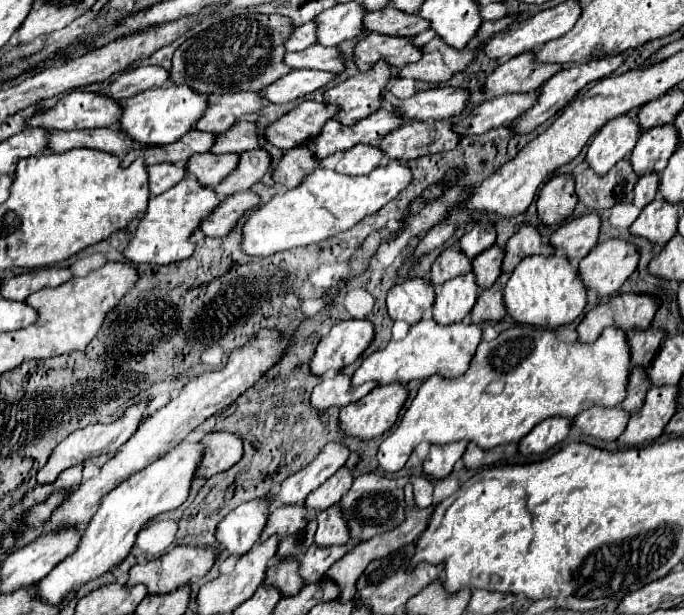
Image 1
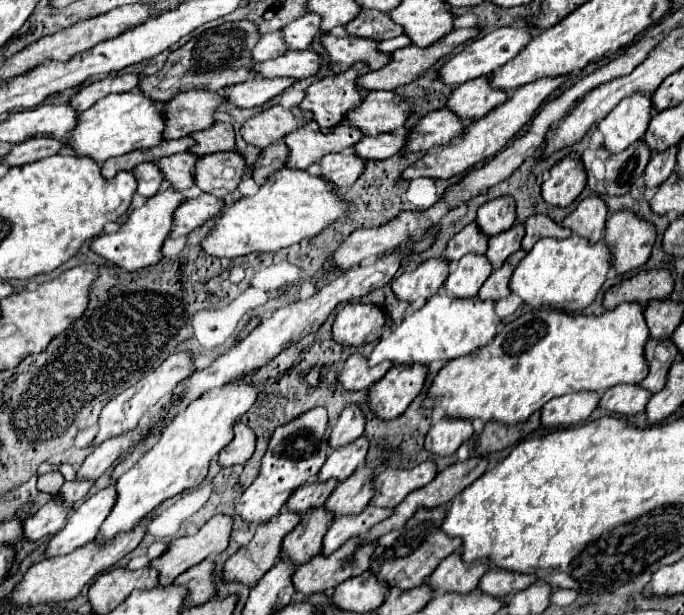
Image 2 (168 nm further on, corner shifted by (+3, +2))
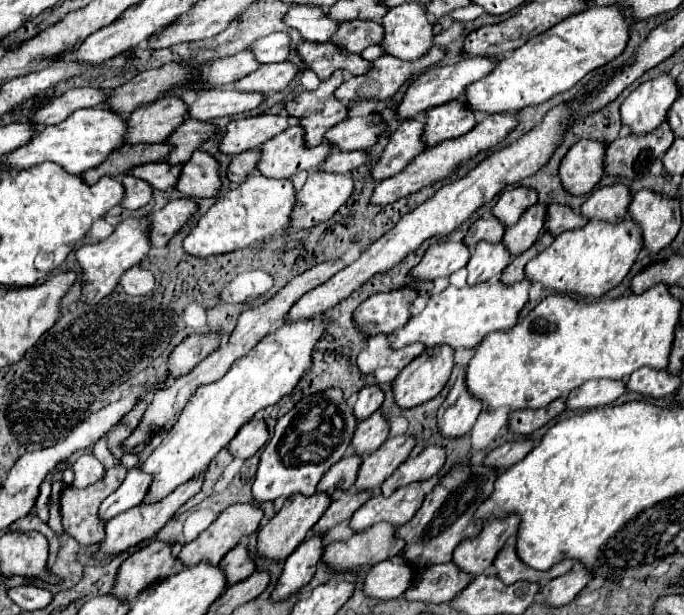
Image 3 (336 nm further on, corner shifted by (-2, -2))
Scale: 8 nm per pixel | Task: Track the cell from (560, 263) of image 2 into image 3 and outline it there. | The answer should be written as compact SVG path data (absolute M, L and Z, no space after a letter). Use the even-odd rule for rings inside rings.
M630 216L616 224L604 222L604 220L590 220L584 228L566 230L560 236L556 236L556 240L546 250L542 250L536 258L532 258L526 264L526 278L530 278L532 282L542 282L546 290L552 290L552 292L580 294L584 298L600 298L602 294L606 294L608 290L612 290L624 280L632 264L636 262L640 250L642 250L642 234L638 224Z

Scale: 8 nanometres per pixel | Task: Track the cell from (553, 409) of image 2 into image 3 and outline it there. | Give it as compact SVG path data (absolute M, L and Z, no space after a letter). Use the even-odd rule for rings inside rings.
M590 380L570 392L566 404L568 410L590 410L612 404L626 390L624 380Z

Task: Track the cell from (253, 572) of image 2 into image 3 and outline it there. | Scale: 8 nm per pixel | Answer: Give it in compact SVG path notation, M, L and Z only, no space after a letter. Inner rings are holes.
M316 492L314 496L300 496L300 494L290 496L284 502L282 510L272 520L268 520L266 526L260 528L260 532L258 532L258 554L264 556L264 558L270 558L270 560L288 558L296 550L296 546L306 540L306 536L310 534L314 524L326 512L328 504L330 504L330 494L328 492Z

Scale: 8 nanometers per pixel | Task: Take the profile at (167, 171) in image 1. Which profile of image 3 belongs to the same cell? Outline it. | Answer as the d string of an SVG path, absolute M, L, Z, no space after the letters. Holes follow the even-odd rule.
M124 174L118 176L116 180L124 186L124 198L120 202L122 208L138 210L150 202L152 190L150 190L150 184L146 184L144 180L138 180L134 176L124 176Z

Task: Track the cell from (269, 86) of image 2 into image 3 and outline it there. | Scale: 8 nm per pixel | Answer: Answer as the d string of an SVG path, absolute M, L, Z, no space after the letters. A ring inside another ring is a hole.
M218 90L198 92L196 100L188 106L188 118L212 120L220 116L234 116L246 110L256 108L264 100L264 94L256 92L236 92L236 90Z

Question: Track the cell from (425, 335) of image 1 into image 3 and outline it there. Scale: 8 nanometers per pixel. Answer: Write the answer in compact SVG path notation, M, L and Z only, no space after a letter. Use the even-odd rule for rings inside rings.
M488 280L476 286L448 286L440 294L432 294L426 308L412 316L404 328L394 332L394 348L402 348L406 344L422 340L426 348L434 348L438 344L448 344L456 348L476 348L480 340L488 332L496 330L510 330L516 320L518 312L528 302L528 288L532 286L530 280L520 280L516 284L502 284L500 280Z

